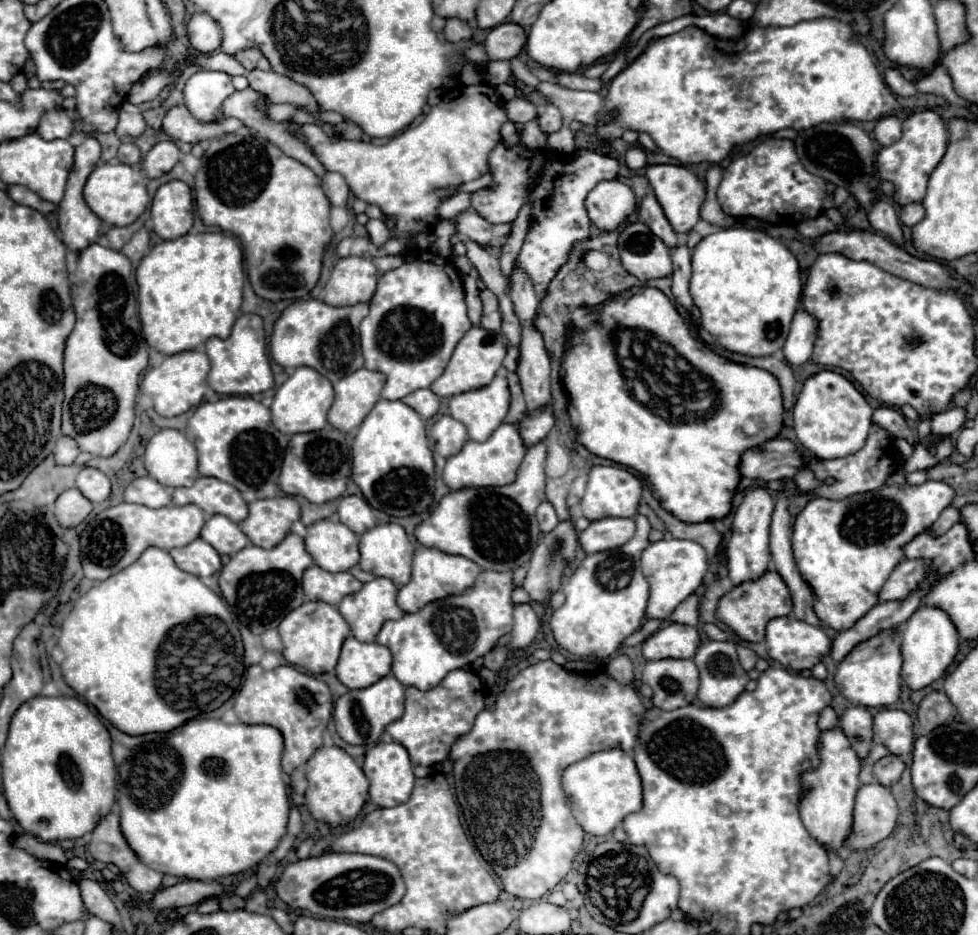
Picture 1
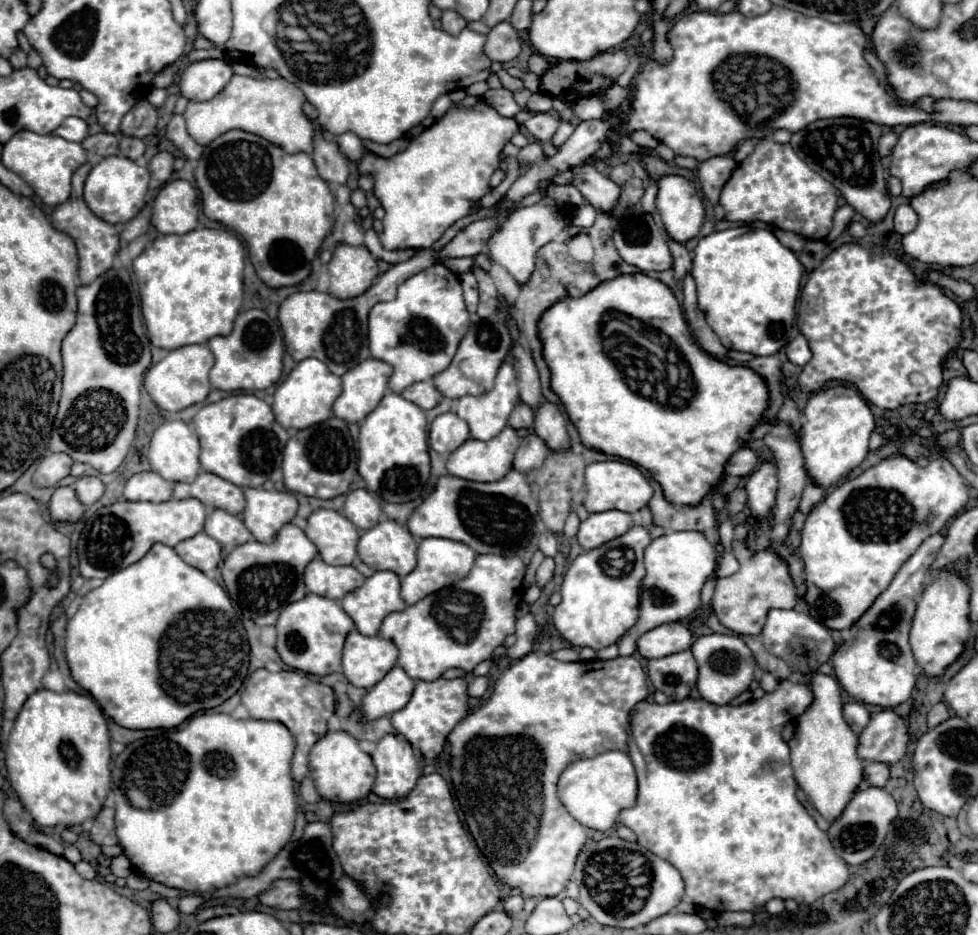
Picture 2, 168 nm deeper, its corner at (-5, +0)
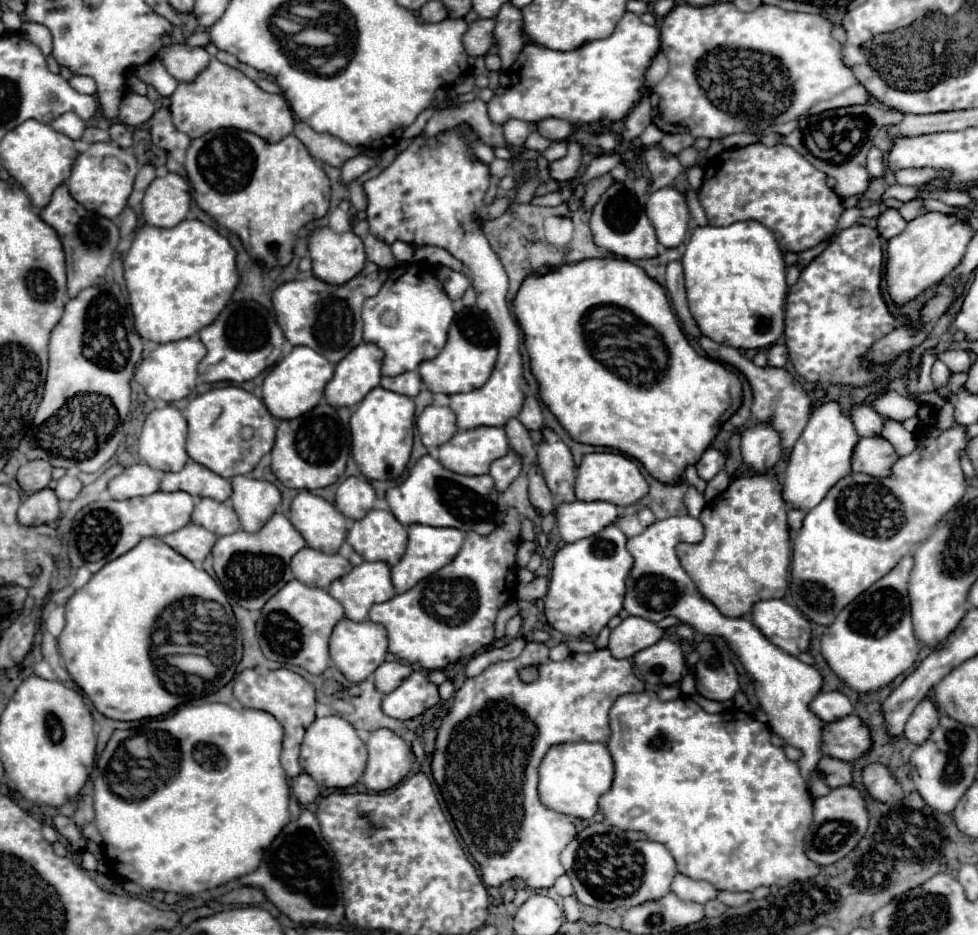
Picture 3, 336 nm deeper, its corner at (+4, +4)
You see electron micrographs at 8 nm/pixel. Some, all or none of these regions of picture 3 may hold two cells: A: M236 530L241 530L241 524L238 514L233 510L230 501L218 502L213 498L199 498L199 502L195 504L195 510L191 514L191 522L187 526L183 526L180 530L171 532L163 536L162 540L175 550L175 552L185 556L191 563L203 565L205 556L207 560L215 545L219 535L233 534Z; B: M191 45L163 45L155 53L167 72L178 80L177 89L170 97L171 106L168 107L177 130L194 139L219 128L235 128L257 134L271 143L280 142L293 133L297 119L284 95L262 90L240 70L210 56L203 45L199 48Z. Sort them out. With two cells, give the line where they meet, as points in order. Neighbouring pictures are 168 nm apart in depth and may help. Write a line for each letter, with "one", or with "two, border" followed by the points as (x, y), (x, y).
A: two, border (191, 520), (196, 524), (206, 527), (217, 537)
B: two, border (212, 57), (207, 65), (190, 81), (178, 82)

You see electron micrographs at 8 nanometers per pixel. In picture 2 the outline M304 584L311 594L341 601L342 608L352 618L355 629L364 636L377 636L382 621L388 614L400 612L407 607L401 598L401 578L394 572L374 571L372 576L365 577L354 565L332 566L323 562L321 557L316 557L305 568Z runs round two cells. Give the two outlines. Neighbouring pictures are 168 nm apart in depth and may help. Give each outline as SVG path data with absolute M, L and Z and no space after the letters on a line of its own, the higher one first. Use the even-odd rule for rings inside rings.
M316 557L308 563L304 572L304 584L311 594L341 601L345 594L364 585L367 577L354 565L332 566Z
M374 571L363 586L345 594L341 603L364 636L377 636L388 614L407 607L401 598L401 578L389 571Z

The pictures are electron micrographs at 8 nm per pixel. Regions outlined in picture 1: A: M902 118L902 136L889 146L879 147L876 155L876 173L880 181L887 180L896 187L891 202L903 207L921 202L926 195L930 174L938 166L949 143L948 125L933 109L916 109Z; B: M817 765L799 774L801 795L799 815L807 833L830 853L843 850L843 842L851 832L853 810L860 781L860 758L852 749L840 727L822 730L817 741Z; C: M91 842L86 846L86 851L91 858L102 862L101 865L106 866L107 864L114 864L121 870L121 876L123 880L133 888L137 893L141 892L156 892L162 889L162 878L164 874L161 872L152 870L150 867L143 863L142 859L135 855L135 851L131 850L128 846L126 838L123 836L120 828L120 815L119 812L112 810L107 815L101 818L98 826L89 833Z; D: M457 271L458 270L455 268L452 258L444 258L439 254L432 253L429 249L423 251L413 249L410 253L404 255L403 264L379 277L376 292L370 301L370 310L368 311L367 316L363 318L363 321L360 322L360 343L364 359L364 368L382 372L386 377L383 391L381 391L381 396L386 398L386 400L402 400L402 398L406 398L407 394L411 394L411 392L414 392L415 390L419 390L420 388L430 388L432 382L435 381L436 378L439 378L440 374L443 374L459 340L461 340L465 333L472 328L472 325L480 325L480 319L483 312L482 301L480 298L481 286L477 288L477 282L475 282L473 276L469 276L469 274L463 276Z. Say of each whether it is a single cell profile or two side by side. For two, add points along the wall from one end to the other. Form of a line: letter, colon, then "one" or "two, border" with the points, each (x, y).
A: one
B: one
C: one
D: two, border (462, 275), (461, 281), (467, 317), (472, 324)

